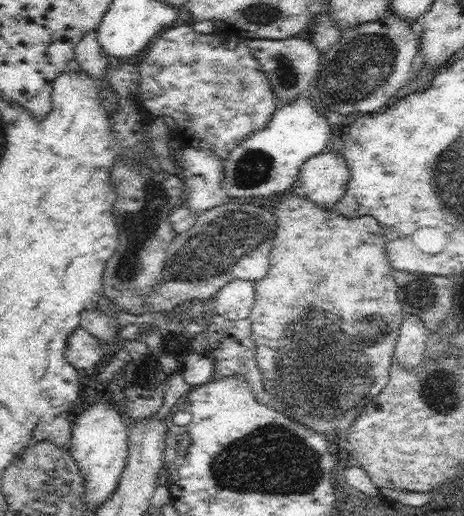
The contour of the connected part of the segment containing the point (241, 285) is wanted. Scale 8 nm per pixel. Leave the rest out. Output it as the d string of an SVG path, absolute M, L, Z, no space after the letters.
M233 279L215 294L211 309L228 320L240 320L249 316L254 301L254 281Z

